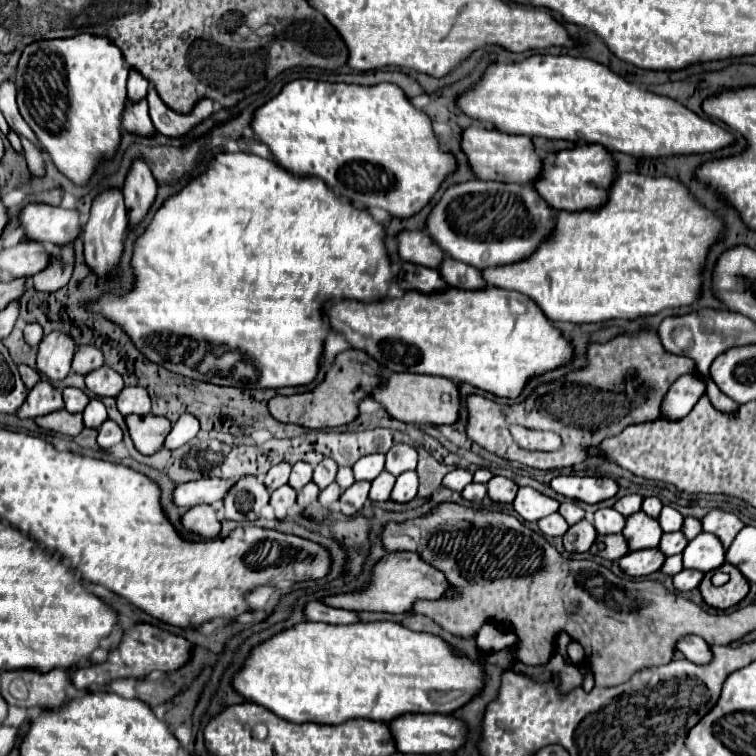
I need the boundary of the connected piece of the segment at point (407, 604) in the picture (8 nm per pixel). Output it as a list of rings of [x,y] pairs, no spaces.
[[[391,552],[387,554],[373,570],[373,580],[367,590],[355,594],[339,594],[325,598],[323,602],[333,608],[345,608],[355,612],[387,612],[387,614],[405,614],[413,610],[417,600],[441,600],[453,596],[455,590],[449,586],[443,572],[433,568],[429,562],[413,552]]]

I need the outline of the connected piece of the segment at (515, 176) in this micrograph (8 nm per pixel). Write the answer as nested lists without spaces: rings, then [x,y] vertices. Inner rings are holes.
[[[469,126],[463,132],[463,150],[469,156],[475,176],[481,180],[531,184],[535,178],[541,178],[543,172],[543,160],[537,156],[533,140],[529,136],[515,136],[499,130]]]

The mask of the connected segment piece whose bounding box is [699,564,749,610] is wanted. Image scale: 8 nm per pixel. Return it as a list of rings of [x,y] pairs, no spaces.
[[[723,564],[725,574],[729,574],[729,582],[723,586],[713,586],[711,578],[715,572],[707,572],[699,590],[703,594],[703,600],[713,606],[713,608],[731,608],[737,606],[749,592],[749,580],[733,566],[733,564]]]

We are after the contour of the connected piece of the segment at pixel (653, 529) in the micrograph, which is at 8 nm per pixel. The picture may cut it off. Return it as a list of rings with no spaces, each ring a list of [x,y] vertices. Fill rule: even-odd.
[[[637,512],[627,518],[627,524],[621,532],[629,544],[629,550],[647,550],[657,548],[661,540],[661,526],[655,518],[649,518],[645,512]]]

